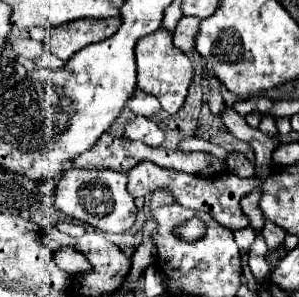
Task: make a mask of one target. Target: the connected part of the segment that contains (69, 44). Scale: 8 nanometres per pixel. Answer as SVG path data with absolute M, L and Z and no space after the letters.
M120 17L114 19L78 19L48 31L48 45L62 61L70 61L82 47L112 37L120 27Z

